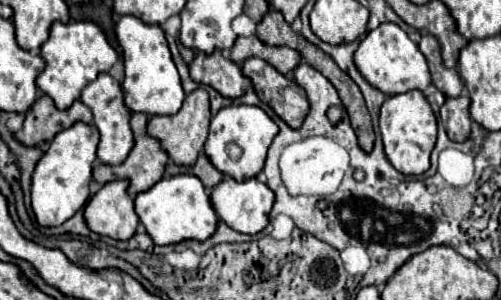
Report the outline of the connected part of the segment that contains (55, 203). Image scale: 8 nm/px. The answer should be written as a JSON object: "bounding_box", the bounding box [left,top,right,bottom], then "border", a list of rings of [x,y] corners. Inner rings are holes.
{"bounding_box":[31,123,99,227],"border":[[[75,123],[55,135],[49,149],[39,159],[31,181],[31,209],[41,227],[59,227],[87,203],[97,143],[99,131],[95,125],[87,123]]]}

